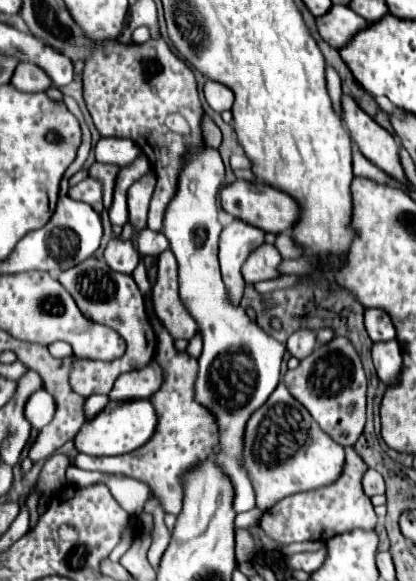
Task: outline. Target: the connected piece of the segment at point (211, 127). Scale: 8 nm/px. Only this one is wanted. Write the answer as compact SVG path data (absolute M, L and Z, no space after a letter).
M204 117L204 121L202 121L202 133L204 133L204 141L208 143L208 147L212 147L212 149L220 147L222 135L220 135L220 129L214 125L214 121L210 117Z

